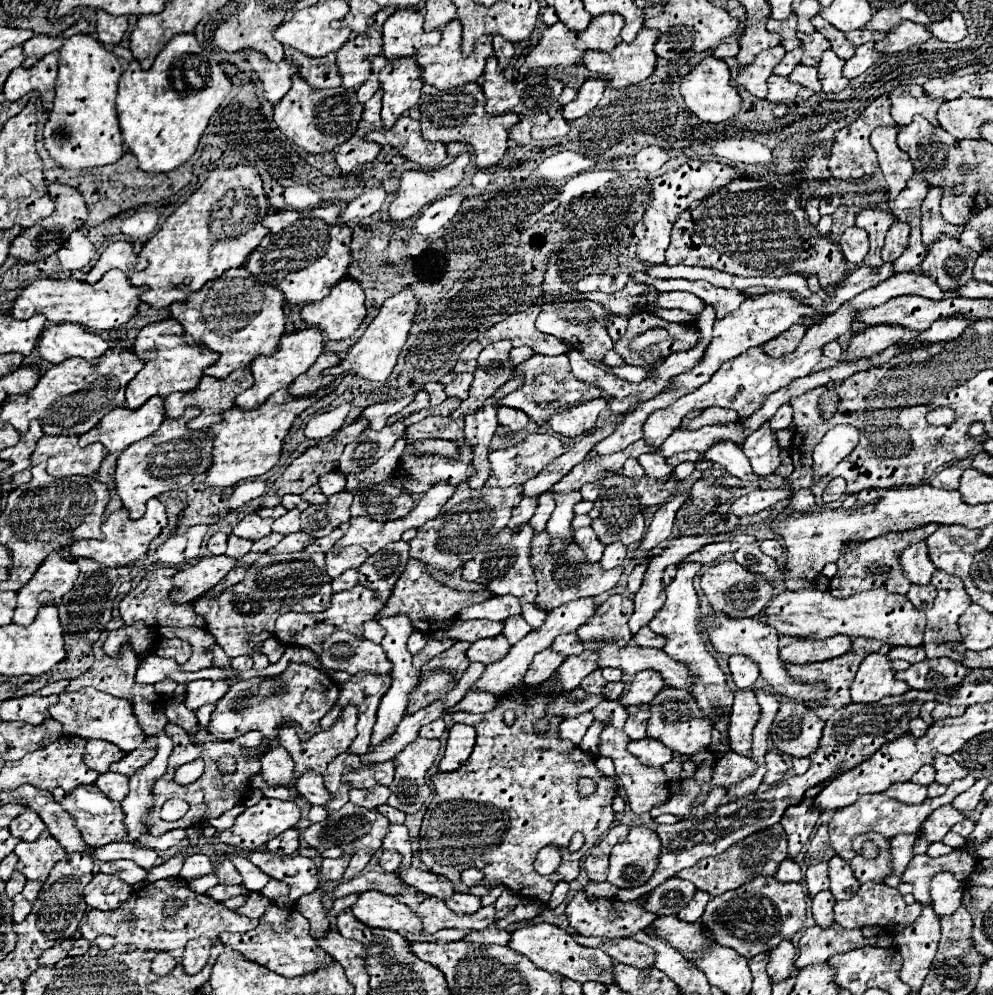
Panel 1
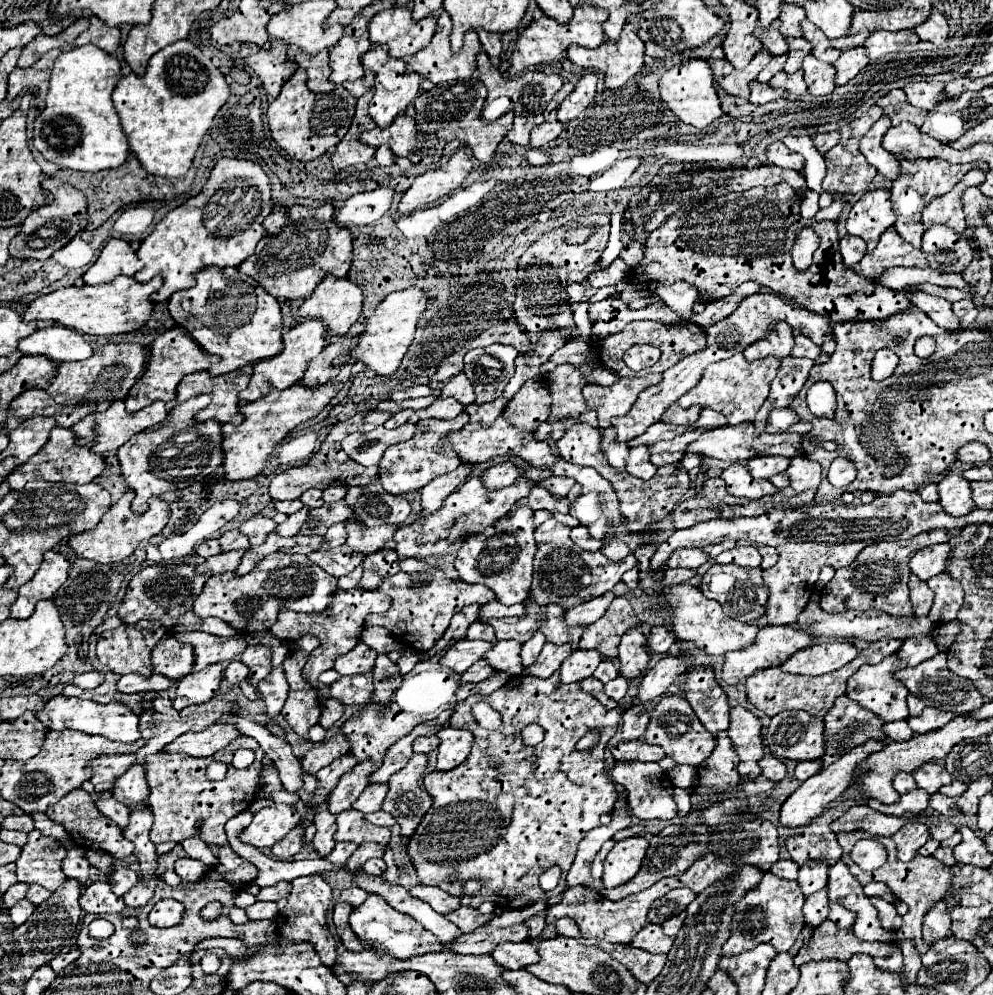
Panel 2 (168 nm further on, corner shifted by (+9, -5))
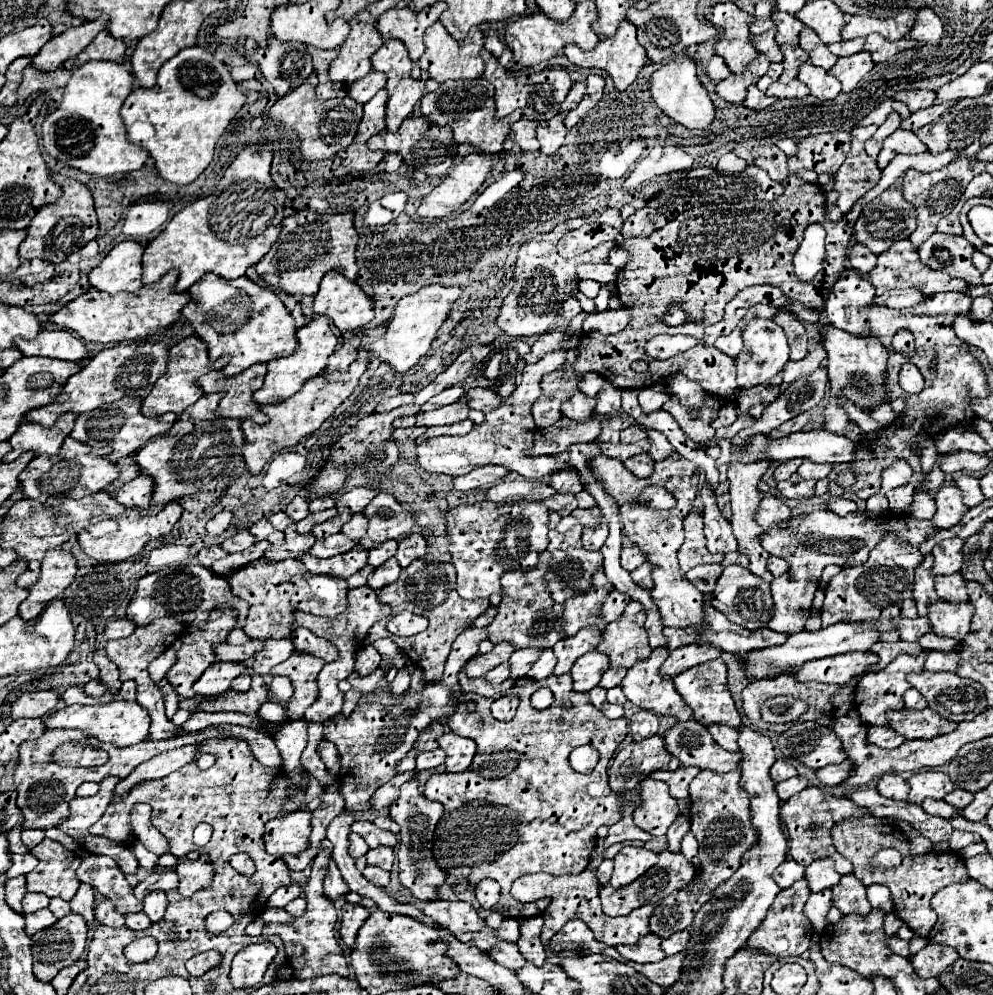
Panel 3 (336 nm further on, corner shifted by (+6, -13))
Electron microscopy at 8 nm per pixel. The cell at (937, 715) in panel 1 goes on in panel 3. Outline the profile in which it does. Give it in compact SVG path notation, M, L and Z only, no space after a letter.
M930 707L922 711L912 711L912 709L890 711L886 713L886 717L888 717L888 725L908 741L940 737L942 733L950 733L956 729L954 721L940 717Z

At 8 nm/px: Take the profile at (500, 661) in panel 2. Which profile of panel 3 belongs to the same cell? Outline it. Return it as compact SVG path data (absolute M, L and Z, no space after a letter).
M526 647L526 649L518 649L512 653L510 657L510 677L512 679L520 679L526 677L526 673L530 671L530 667L534 665L534 661L538 661L538 657L542 655L542 649L534 649L534 647Z

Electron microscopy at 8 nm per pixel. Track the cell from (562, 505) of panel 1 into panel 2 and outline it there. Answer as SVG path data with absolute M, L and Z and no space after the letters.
M549 477L547 481L543 481L541 483L541 487L545 487L549 493L553 493L555 497L559 497L559 499L563 499L563 497L567 497L567 493L569 493L569 489L573 487L573 479L569 479L569 477Z

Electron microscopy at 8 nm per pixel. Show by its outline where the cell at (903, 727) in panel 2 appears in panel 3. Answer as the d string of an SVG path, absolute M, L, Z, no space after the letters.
M870 727L868 729L868 741L878 745L878 747L898 747L904 743L904 737L900 737L894 729L890 727Z

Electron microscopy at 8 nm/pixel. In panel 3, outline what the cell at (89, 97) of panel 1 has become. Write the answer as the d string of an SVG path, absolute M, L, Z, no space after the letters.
M90 61L88 65L78 67L64 89L60 107L44 119L44 149L70 167L98 177L140 169L148 159L148 151L126 139L124 123L118 113L132 89L132 75L120 63Z

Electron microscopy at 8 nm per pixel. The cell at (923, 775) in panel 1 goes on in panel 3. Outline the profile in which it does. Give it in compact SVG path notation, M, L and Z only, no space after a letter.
M884 775L876 783L876 789L882 797L888 797L888 799L906 799L908 797L908 785L900 775Z

